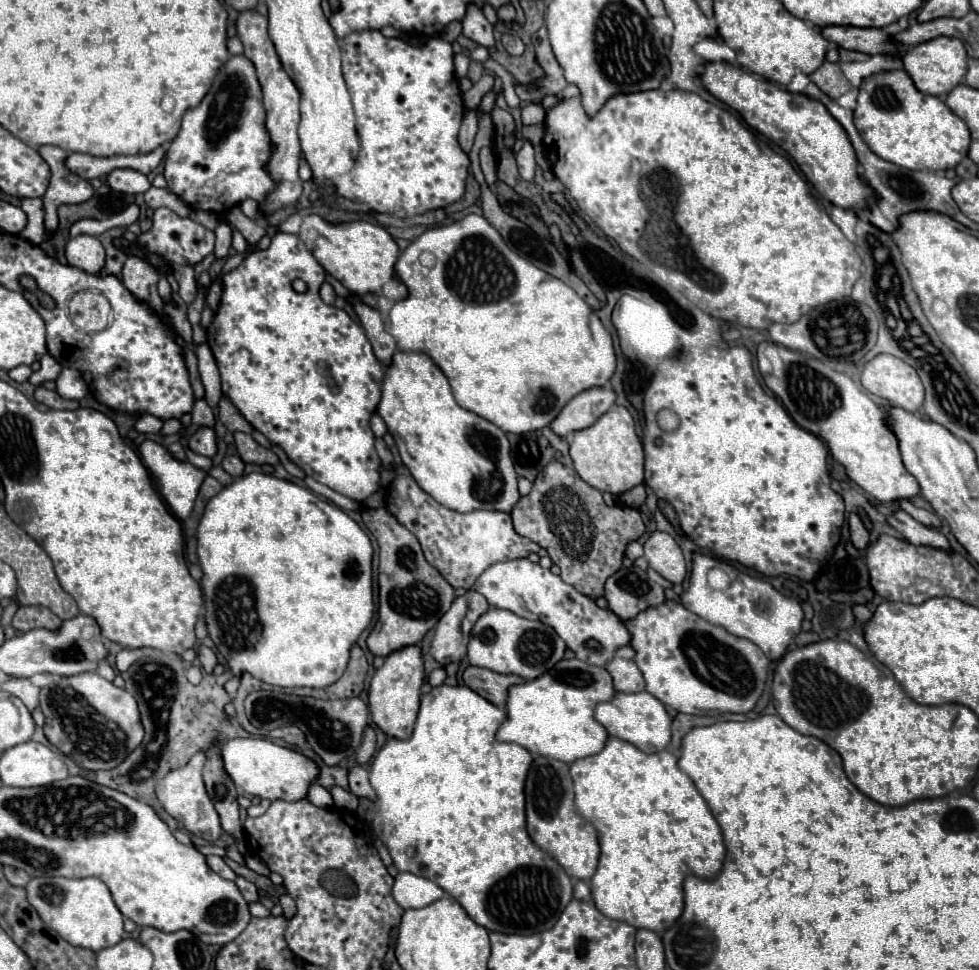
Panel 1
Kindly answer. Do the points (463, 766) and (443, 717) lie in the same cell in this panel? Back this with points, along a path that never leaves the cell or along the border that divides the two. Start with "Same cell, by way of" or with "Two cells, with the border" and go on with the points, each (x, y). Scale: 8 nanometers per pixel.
Same cell, by way of (433, 754)

